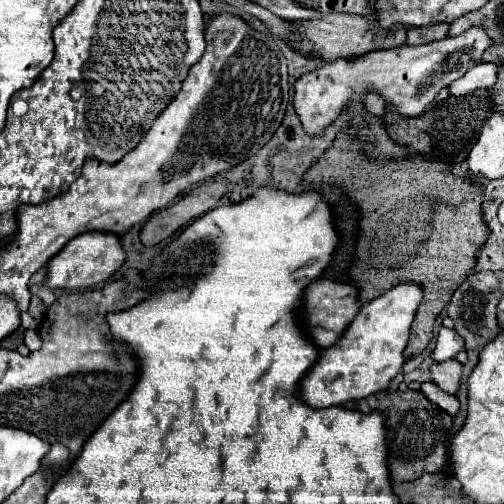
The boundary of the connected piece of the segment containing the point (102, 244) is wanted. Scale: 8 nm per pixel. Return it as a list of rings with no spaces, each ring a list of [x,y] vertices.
[[[86,232],[74,240],[70,240],[50,262],[48,262],[48,274],[44,284],[48,288],[90,288],[98,282],[104,282],[110,278],[124,262],[124,250],[120,246],[118,236],[114,234],[98,234],[98,232]]]

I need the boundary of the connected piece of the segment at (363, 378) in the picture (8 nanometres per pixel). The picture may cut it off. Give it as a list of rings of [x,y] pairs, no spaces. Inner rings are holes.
[[[404,282],[394,286],[380,298],[364,304],[358,316],[346,328],[344,336],[334,346],[324,348],[314,370],[310,370],[302,378],[302,400],[312,408],[328,408],[386,390],[406,362],[404,350],[414,314],[422,302],[422,294],[424,292],[416,282]]]

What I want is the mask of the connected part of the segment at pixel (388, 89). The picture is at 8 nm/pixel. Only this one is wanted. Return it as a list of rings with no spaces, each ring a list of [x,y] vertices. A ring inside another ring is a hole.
[[[470,28],[454,38],[446,36],[420,46],[404,44],[390,50],[376,50],[352,62],[328,62],[296,80],[294,108],[310,136],[326,128],[352,100],[362,100],[366,90],[376,90],[386,102],[392,102],[402,116],[420,116],[432,104],[440,88],[450,86],[466,74],[468,68],[482,62],[482,54],[490,48],[490,44],[492,40],[484,28]]]

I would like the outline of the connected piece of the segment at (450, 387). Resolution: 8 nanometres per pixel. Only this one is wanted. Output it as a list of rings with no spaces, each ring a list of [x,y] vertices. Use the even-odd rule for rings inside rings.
[[[446,360],[436,362],[432,368],[432,382],[438,384],[444,392],[456,394],[460,390],[460,378],[462,378],[462,364],[458,360]]]

